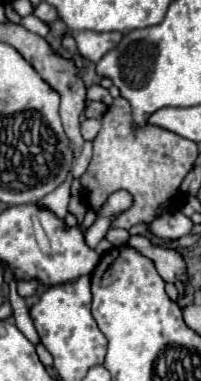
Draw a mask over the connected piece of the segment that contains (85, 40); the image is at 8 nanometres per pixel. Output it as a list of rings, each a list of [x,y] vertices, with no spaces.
[[[78,32],[76,46],[86,60],[98,62],[108,50],[116,48],[120,38],[120,32]]]

